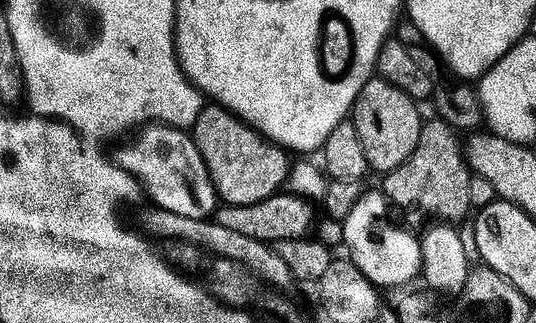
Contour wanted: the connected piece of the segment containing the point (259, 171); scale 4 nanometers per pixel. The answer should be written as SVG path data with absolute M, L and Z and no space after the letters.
M213 102L204 108L193 124L191 135L207 164L222 205L255 206L255 202L277 195L288 185L290 153L220 103Z

